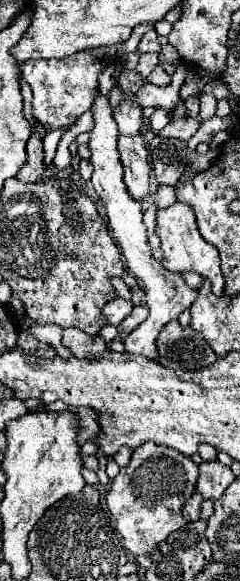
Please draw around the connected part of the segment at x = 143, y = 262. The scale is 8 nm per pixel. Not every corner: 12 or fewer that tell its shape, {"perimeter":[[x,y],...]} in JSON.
{"perimeter":[[98,95],[92,185],[150,315],[126,339],[156,359],[156,339],[198,291],[152,257],[142,205],[128,197],[118,127]]}

